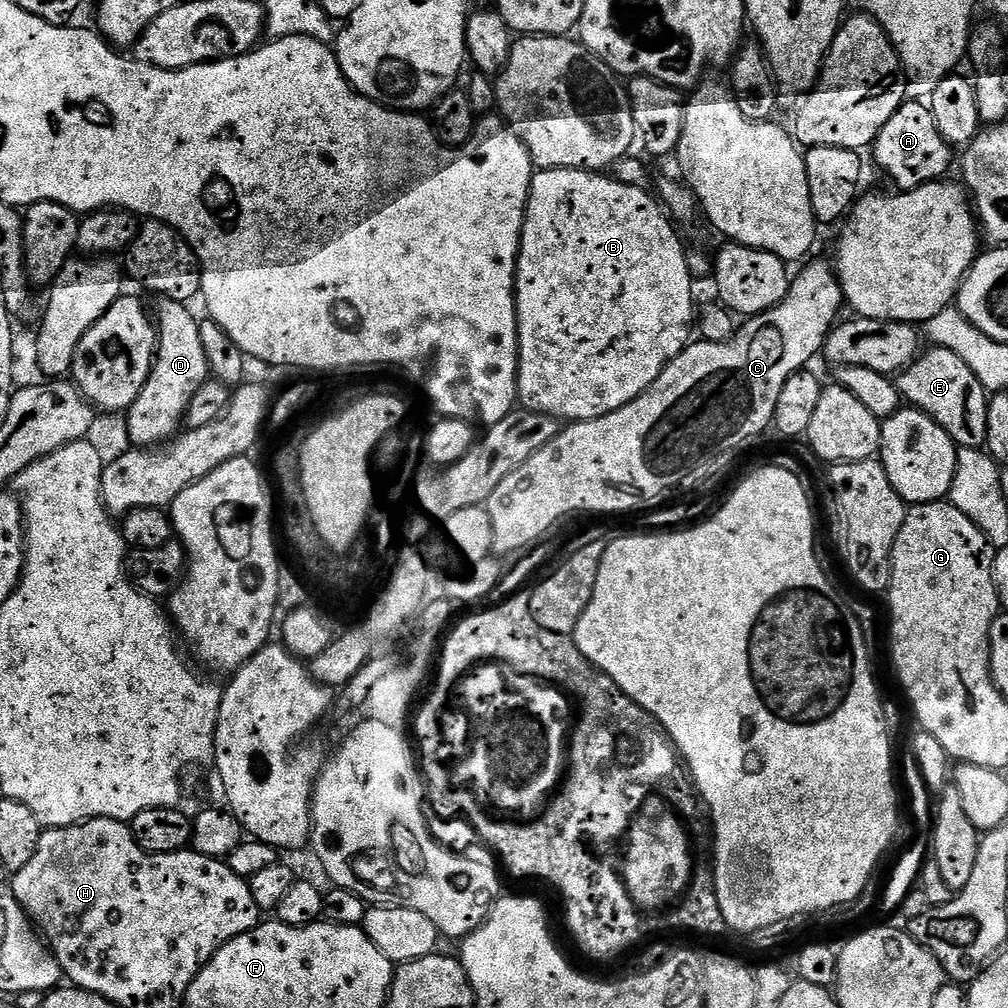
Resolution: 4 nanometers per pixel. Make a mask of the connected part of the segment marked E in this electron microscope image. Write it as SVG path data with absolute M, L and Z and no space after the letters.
M929 347L895 377L895 382L901 401L934 418L934 422L938 422L938 426L942 426L942 430L946 430L946 434L950 434L960 448L983 449L987 445L986 410L989 393L982 382L978 382L974 370L970 370L970 366L966 366L966 362L962 362L954 350Z

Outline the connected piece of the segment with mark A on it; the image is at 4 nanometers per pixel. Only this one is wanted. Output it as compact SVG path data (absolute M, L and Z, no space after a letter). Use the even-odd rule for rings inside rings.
M909 99L899 110L892 115L890 122L882 126L882 130L876 135L874 145L876 151L876 164L897 184L897 189L911 190L921 188L924 184L934 184L945 179L948 167L952 164L953 145L945 142L942 134L938 134L938 122L934 122L934 114L927 103Z

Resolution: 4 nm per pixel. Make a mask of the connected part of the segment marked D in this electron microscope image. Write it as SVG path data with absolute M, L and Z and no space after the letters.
M161 299L159 303L160 309L154 312L158 321L154 363L142 394L138 394L126 413L131 443L142 448L163 445L181 431L190 398L210 376L206 350L202 350L200 320L192 317L188 309L191 307L178 300Z

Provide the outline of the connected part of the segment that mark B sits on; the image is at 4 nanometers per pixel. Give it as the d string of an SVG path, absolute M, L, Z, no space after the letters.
M546 168L537 171L532 178L530 194L528 195L528 205L524 215L524 225L520 235L520 253L516 263L516 329L518 330L518 378L516 379L516 395L519 403L527 411L541 412L547 416L555 416L561 422L575 422L578 420L597 420L622 406L626 406L634 398L638 398L646 389L652 385L655 380L662 374L662 370L668 362L680 353L681 350L688 347L690 337L688 331L694 328L694 308L692 312L692 287L694 281L690 270L688 269L688 252L684 244L680 241L677 225L670 219L667 211L662 207L659 199L655 195L651 196L648 188L639 188L638 186L626 186L622 181L613 178L608 174L600 172L586 172L582 168Z

